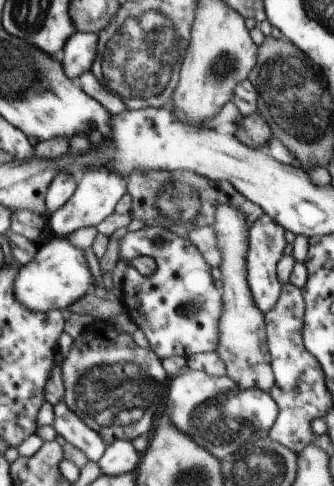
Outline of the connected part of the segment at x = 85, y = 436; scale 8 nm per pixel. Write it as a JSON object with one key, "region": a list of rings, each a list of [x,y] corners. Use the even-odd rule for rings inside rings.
{"region":[[[64,400],[54,405],[54,420],[52,426],[58,435],[61,435],[67,443],[83,451],[83,455],[97,463],[106,448],[103,438],[88,425],[85,425],[69,407]]]}

